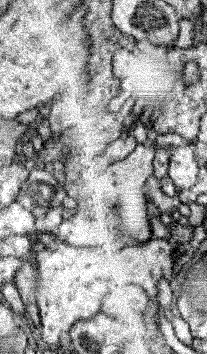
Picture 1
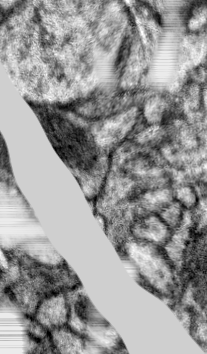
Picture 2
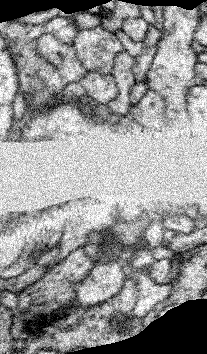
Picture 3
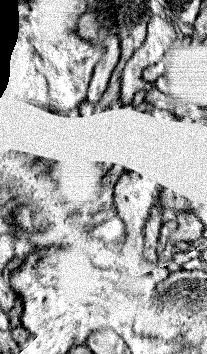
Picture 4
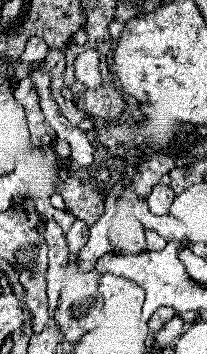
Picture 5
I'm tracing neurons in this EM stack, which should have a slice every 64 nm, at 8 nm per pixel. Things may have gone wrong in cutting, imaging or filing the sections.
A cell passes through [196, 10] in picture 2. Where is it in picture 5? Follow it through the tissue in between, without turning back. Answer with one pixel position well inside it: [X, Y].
[36, 52]

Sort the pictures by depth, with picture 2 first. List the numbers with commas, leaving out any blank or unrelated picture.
2, 5, 3, 1, 4

